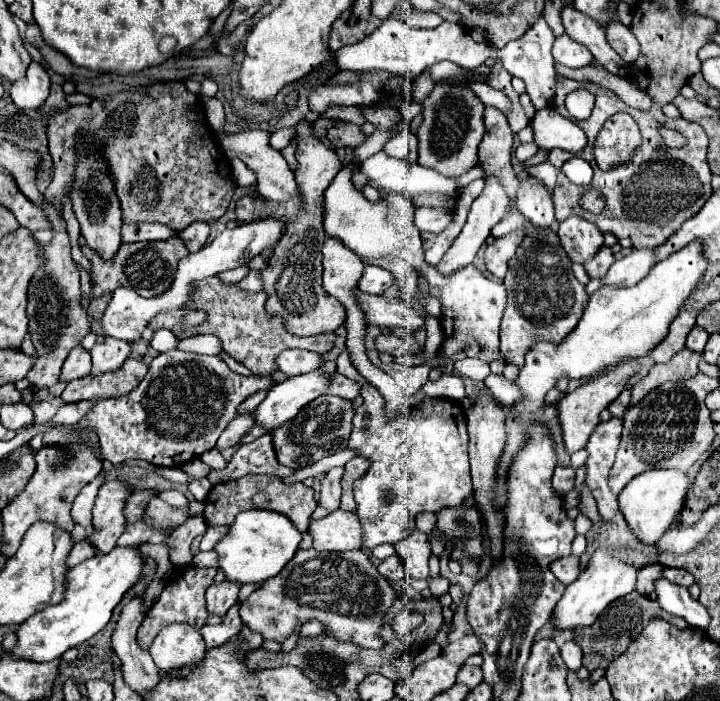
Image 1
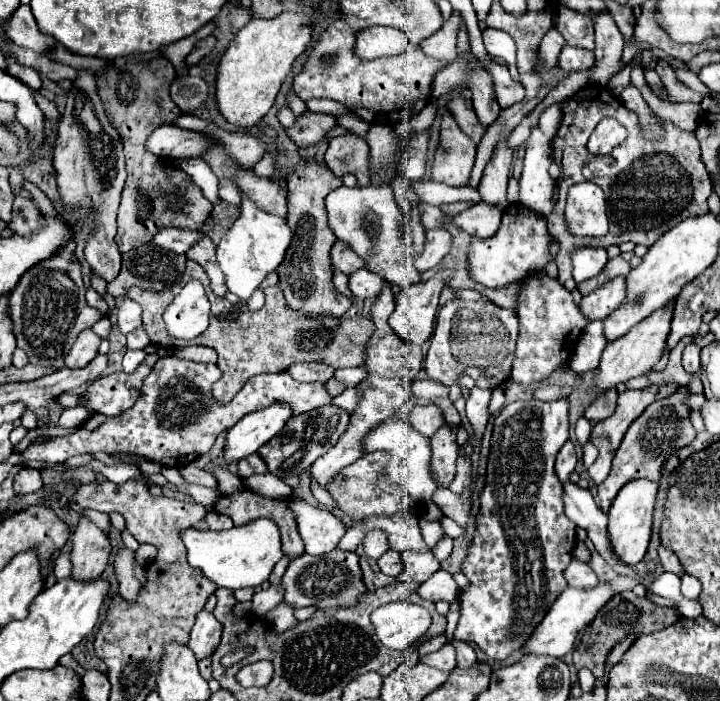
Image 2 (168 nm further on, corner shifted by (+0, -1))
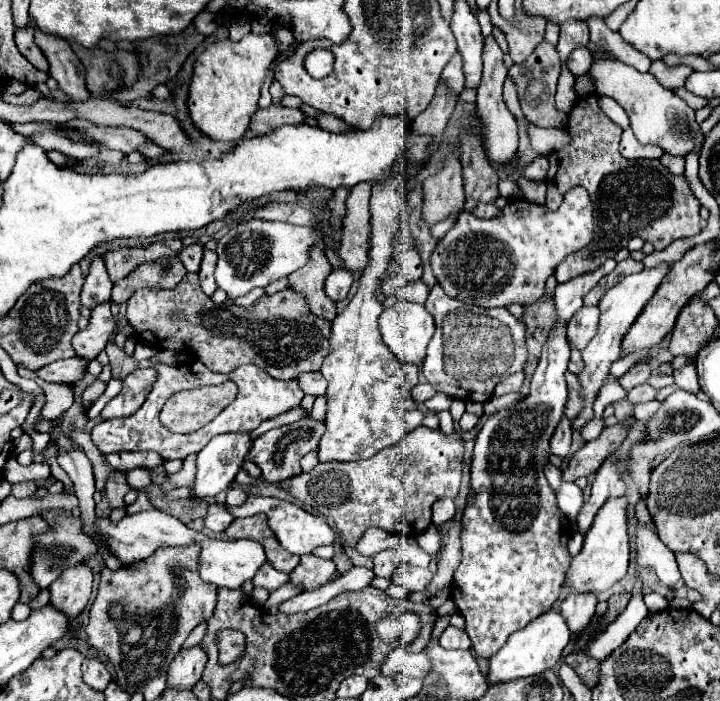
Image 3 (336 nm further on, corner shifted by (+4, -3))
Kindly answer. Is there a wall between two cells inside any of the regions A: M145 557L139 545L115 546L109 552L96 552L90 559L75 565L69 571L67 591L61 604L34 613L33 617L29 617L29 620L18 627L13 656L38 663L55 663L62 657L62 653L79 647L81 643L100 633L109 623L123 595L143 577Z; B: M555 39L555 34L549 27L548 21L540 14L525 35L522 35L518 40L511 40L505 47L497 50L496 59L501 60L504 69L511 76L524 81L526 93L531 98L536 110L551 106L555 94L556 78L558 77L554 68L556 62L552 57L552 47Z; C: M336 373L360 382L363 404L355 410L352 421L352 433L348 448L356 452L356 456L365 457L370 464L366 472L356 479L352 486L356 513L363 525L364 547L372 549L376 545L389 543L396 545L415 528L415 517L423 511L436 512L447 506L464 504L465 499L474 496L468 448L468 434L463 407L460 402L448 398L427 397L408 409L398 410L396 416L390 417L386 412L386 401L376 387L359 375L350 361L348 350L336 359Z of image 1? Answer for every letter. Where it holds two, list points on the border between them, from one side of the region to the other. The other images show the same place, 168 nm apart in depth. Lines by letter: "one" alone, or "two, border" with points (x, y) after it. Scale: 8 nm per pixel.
A: one
B: one
C: one

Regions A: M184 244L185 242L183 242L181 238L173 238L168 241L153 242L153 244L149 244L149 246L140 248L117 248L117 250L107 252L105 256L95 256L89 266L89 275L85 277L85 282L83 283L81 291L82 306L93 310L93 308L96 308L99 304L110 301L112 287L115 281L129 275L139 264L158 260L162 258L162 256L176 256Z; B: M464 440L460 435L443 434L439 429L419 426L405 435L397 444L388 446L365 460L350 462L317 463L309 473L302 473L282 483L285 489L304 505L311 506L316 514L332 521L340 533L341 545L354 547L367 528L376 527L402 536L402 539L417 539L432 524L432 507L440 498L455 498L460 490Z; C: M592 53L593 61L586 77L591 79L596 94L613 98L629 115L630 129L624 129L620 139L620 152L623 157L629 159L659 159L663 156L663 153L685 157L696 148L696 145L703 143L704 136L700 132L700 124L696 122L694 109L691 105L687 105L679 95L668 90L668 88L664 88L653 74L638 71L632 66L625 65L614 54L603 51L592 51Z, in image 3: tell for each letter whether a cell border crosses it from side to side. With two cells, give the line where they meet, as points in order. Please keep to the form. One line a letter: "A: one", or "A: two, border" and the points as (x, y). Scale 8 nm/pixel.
A: two, border (104, 256), (103, 260), (108, 276), (113, 282)
B: one
C: two, border (630, 129), (642, 143), (656, 143), (664, 152)

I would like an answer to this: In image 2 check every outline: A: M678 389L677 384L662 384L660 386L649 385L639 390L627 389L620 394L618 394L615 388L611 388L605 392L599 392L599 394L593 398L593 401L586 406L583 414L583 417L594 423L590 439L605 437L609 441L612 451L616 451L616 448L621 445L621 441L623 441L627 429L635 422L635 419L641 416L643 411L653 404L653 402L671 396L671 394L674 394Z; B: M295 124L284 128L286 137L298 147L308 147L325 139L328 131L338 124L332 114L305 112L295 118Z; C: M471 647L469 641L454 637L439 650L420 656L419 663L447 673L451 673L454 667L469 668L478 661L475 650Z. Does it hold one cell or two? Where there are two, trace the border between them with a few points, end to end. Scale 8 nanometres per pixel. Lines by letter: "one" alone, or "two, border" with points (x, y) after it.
A: two, border (618, 394), (612, 412), (604, 419), (594, 423)
B: one
C: two, border (448, 642), (455, 652), (456, 666)

